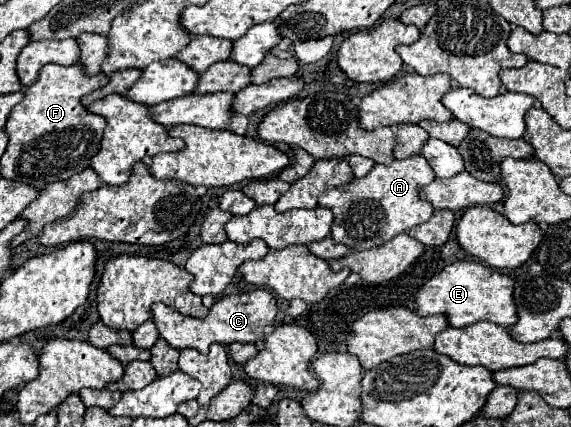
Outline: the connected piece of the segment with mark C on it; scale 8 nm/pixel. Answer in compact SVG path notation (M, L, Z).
M252 290L244 294L234 294L234 296L222 296L214 302L210 308L210 314L206 318L192 318L192 316L182 316L180 312L168 308L166 304L154 304L152 306L154 316L152 320L156 322L156 328L160 336L172 346L172 348L196 348L198 352L208 352L210 344L232 344L232 342L250 342L254 344L256 340L264 338L266 326L274 326L276 314L278 314L278 304L272 292L268 290Z

